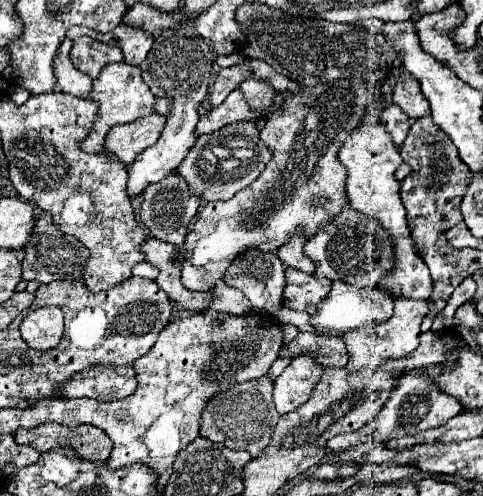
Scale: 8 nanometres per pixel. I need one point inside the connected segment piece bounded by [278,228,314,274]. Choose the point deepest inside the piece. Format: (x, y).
(292, 254)

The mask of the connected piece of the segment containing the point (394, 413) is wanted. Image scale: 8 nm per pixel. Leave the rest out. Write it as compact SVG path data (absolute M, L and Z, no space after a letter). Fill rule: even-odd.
M422 372L416 374L404 374L404 378L400 378L400 386L394 390L394 394L390 396L390 400L384 404L384 408L380 410L380 414L364 424L360 430L356 430L354 434L340 434L328 440L328 448L330 450L350 450L352 446L364 444L368 440L378 440L378 442L388 442L392 438L404 438L404 436L412 436L430 428L440 428L444 426L452 416L460 414L462 406L456 398L446 396L444 392L440 392L436 388L434 382L428 382L428 378Z

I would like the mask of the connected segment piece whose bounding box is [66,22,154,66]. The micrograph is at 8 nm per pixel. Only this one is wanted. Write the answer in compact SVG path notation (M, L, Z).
M118 24L116 26L116 30L112 30L112 32L108 32L108 34L100 34L100 32L94 32L94 30L90 30L90 28L86 28L86 26L72 26L68 32L66 32L66 36L70 38L70 40L74 40L74 38L78 38L78 36L90 36L90 38L94 38L94 40L100 40L100 42L104 42L104 44L112 44L112 46L118 46L120 50L122 50L122 54L124 54L124 62L128 62L128 64L134 64L134 66L140 66L142 64L142 60L146 58L146 54L148 54L148 50L152 48L152 36L148 36L148 34L144 34L142 30L136 30L136 28L132 28L132 26L126 26L126 24Z

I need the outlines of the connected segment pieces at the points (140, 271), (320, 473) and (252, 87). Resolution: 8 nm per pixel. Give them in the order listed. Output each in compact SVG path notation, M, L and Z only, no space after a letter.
M140 262L140 264L134 268L132 276L142 276L142 278L148 278L148 280L154 280L154 278L158 276L158 270L156 270L152 264L148 264L148 262Z
M320 464L320 466L316 466L316 470L314 470L314 474L310 478L316 478L316 480L334 480L334 478L338 478L338 468L330 466L330 464Z
M246 80L242 84L242 90L244 90L244 96L248 100L248 104L254 108L254 110L264 110L266 106L272 104L272 98L274 98L274 90L262 82L262 80Z

